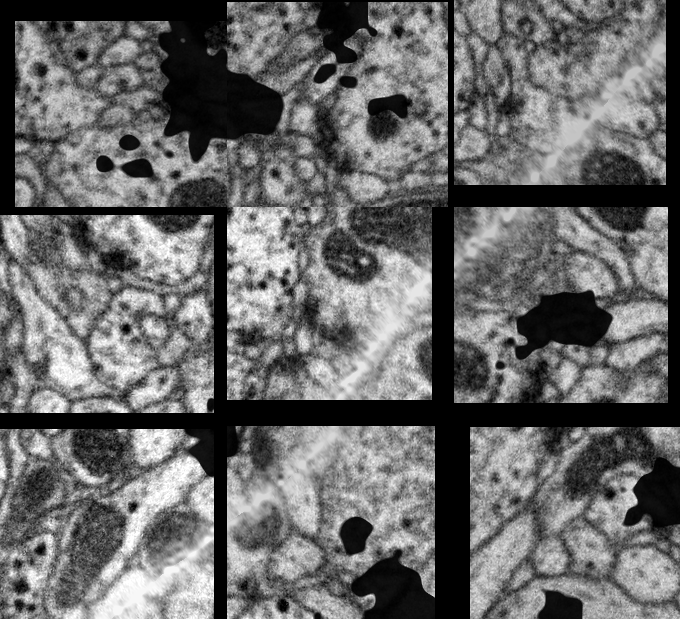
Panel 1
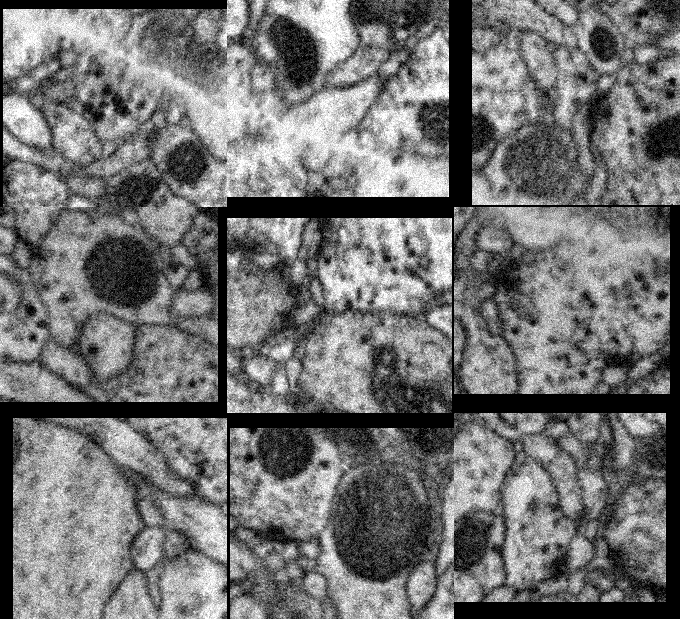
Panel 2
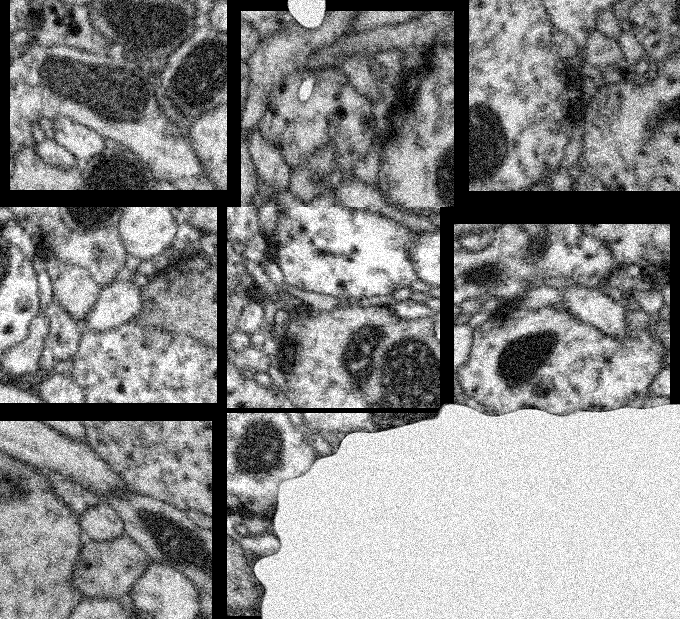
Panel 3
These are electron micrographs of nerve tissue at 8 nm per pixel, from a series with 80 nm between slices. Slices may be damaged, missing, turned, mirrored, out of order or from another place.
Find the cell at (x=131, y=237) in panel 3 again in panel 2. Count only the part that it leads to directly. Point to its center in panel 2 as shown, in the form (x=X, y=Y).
(x=166, y=210)

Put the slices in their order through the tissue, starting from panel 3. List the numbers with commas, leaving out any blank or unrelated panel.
3, 1, 2

